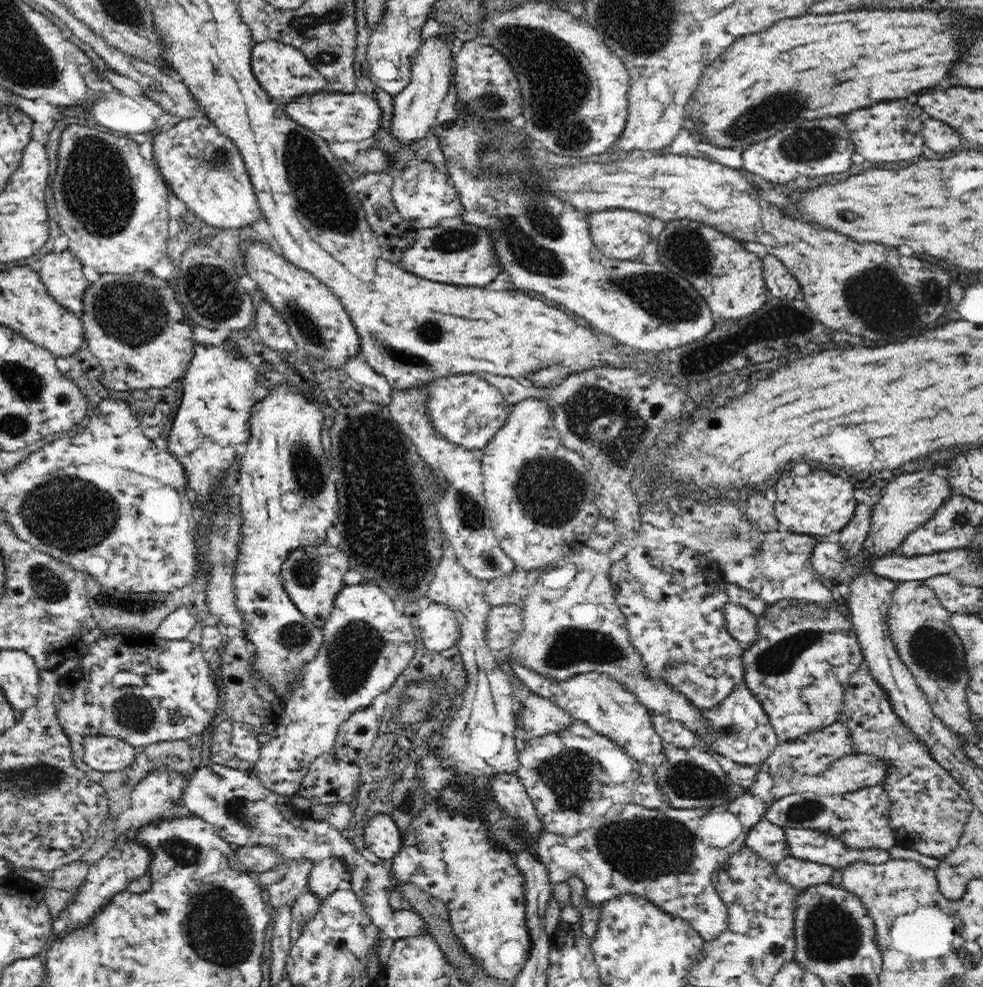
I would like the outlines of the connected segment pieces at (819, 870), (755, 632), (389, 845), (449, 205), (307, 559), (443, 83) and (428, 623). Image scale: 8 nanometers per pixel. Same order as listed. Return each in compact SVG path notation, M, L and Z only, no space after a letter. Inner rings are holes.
M796 857L785 858L776 865L781 878L785 878L802 890L829 883L834 872L834 868L830 865Z
M728 603L725 606L727 627L741 646L748 650L759 641L759 619L754 616L747 608L740 605Z
M376 816L365 825L365 844L381 860L394 858L403 845L404 833L388 816Z
M420 162L418 166L412 165L404 170L402 176L395 178L391 190L397 212L406 222L411 223L415 230L435 228L444 218L463 216L466 212L460 190L450 183L449 177L436 171L430 163Z
M328 544L319 547L306 547L290 553L283 566L283 581L285 589L291 594L294 604L319 629L330 618L338 595L345 587L345 574L349 572L349 562L341 550L334 549Z
M442 24L440 33L427 38L418 50L418 54L411 66L410 84L402 92L393 97L395 106L392 120L392 133L400 141L413 145L417 140L427 138L428 131L436 122L436 115L446 98L451 83L452 42L457 26Z
M431 602L428 610L424 610L418 616L420 626L420 638L424 642L424 648L430 652L444 652L457 645L458 628L456 628L456 617L451 614L452 608L444 608Z

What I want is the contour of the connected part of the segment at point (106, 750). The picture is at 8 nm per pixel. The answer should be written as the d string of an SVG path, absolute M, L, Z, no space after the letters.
M86 734L80 737L80 741L84 748L83 760L93 770L122 770L136 756L136 749L118 737Z

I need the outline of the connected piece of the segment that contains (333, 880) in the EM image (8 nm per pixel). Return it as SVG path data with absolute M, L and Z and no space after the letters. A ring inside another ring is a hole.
M341 856L322 858L311 868L307 890L326 898L347 877L348 864Z

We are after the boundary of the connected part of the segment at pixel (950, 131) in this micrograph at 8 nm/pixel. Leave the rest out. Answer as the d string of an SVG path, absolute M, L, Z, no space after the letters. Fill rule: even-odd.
M930 116L923 122L923 135L925 145L936 153L956 152L960 142L965 142L955 128Z

